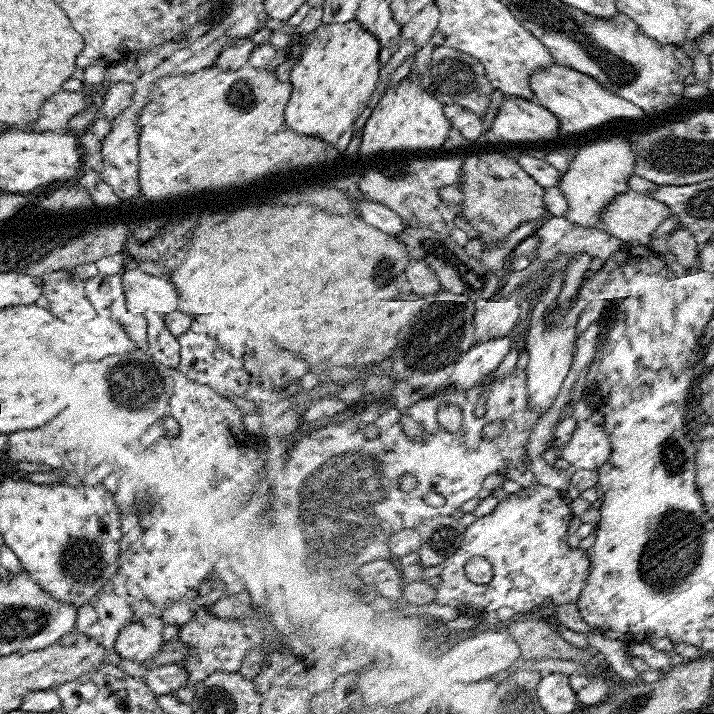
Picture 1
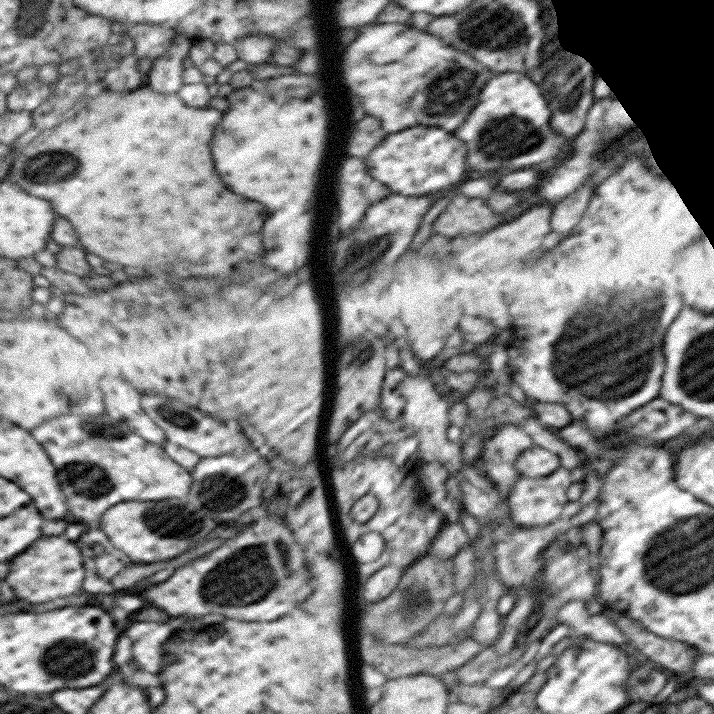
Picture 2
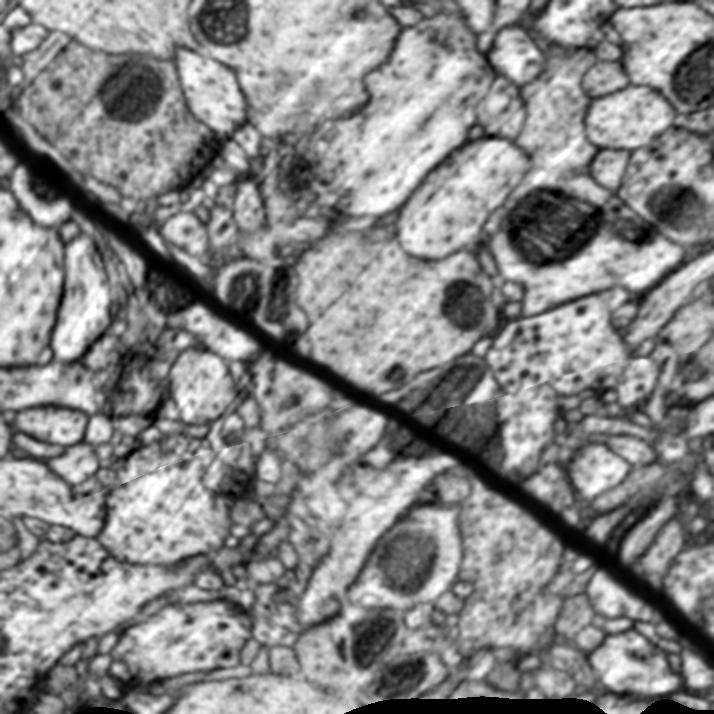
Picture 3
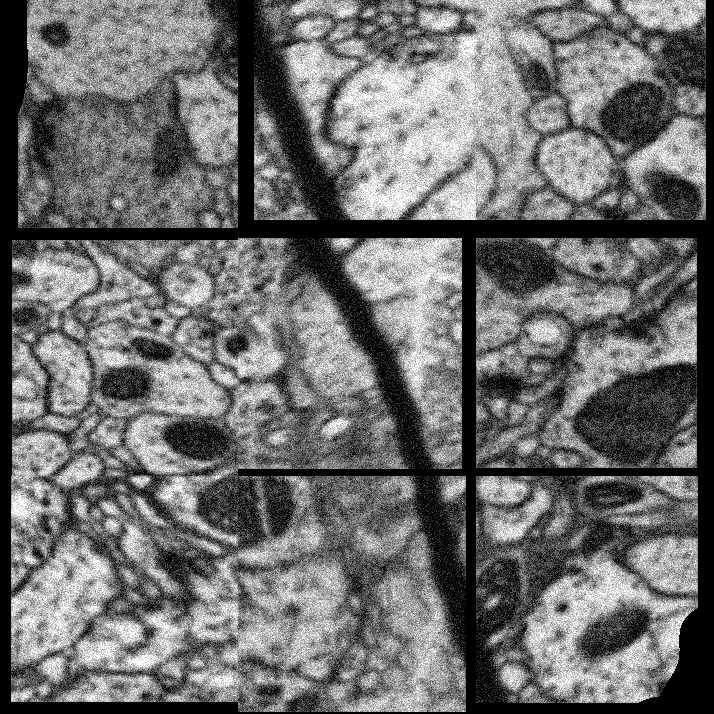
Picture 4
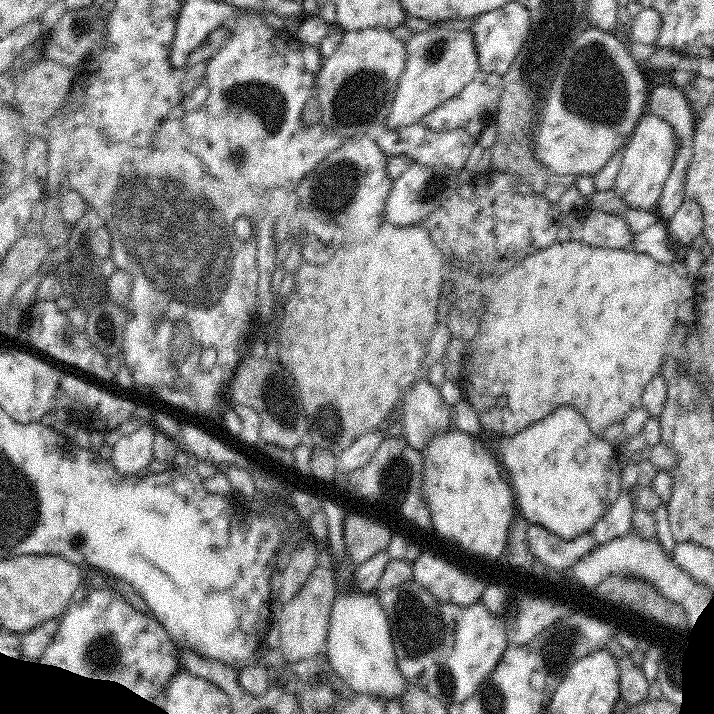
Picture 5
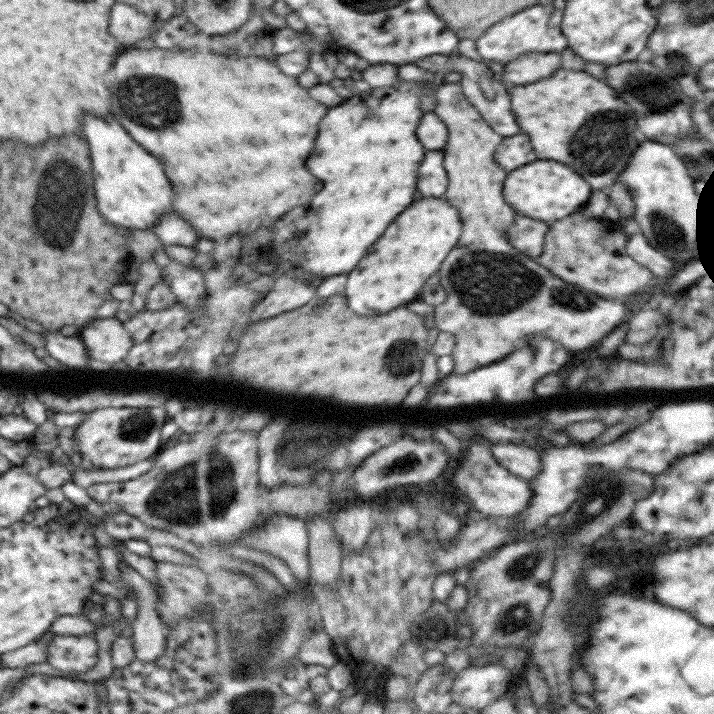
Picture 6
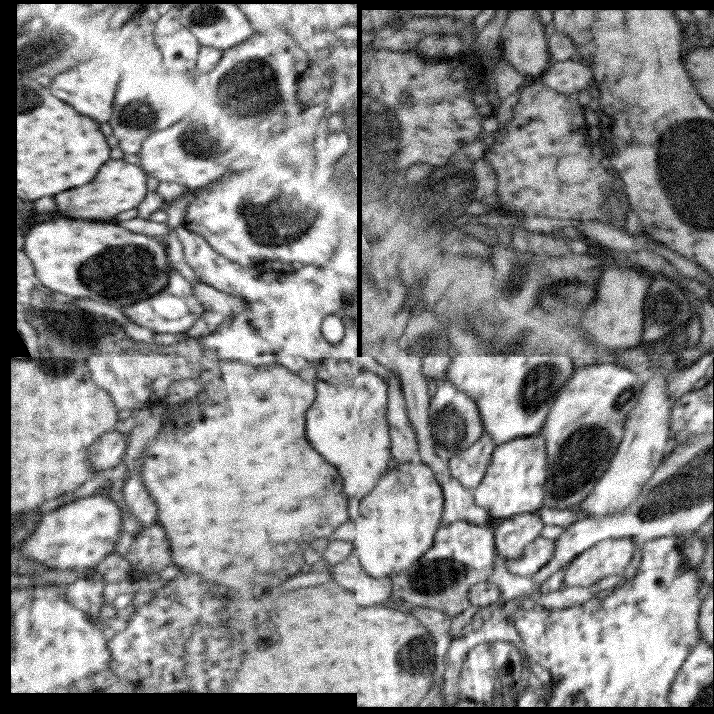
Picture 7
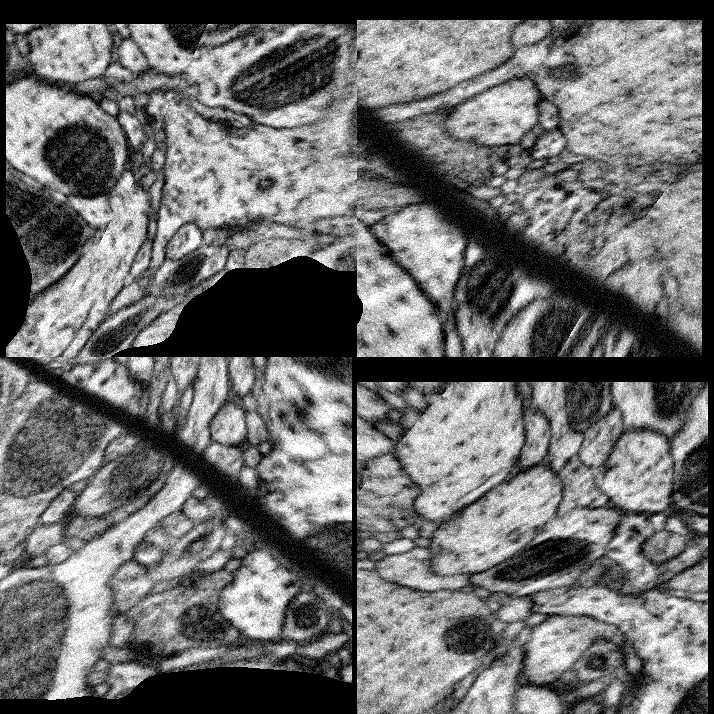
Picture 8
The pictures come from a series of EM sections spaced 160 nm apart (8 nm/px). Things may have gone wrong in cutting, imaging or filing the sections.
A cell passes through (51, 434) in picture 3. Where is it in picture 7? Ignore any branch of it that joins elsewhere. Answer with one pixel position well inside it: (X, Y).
(117, 188)

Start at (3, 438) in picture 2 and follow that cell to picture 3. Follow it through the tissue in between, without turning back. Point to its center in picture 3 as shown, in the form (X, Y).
(83, 311)

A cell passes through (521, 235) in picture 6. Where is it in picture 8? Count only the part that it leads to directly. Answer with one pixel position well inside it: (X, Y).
(572, 543)

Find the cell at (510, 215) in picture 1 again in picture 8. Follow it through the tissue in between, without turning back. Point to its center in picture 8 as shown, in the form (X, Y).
(666, 547)

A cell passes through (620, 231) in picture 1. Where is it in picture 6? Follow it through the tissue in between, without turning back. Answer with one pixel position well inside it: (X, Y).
(497, 296)

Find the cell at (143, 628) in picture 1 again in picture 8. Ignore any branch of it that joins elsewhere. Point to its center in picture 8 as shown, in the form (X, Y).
(96, 212)

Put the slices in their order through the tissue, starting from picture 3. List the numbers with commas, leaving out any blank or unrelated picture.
3, 6, 4, 2, 8, 7, 5, 1

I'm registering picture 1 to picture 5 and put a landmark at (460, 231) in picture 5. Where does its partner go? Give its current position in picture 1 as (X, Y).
(168, 241)

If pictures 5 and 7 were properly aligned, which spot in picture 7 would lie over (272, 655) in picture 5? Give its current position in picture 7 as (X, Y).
(651, 566)

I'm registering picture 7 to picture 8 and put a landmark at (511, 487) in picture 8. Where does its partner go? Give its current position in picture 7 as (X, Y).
(397, 495)

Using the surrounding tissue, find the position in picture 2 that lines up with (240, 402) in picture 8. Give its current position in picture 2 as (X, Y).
(546, 439)

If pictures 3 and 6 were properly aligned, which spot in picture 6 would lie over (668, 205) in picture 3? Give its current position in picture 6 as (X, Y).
(596, 274)

